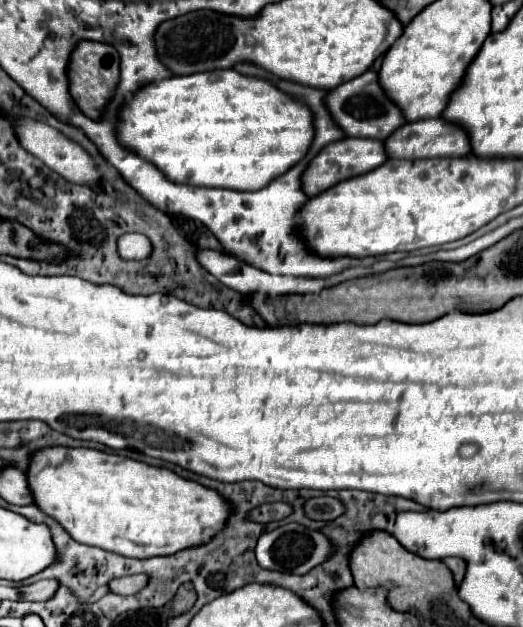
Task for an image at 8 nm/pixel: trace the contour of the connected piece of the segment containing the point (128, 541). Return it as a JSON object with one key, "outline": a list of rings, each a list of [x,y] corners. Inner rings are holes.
{"outline":[[[45,447],[35,451],[27,469],[27,483],[31,483],[31,495],[35,495],[35,505],[53,517],[63,529],[79,543],[107,549],[123,557],[155,557],[173,555],[181,549],[201,545],[213,535],[217,535],[227,517],[227,503],[195,481],[187,481],[163,467],[151,467],[129,457],[111,455],[97,449],[73,449],[73,447]]]}

